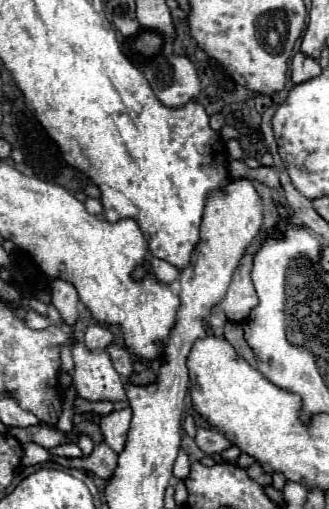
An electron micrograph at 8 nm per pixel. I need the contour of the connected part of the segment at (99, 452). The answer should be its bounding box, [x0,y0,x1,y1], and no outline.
[51,443,118,479]

